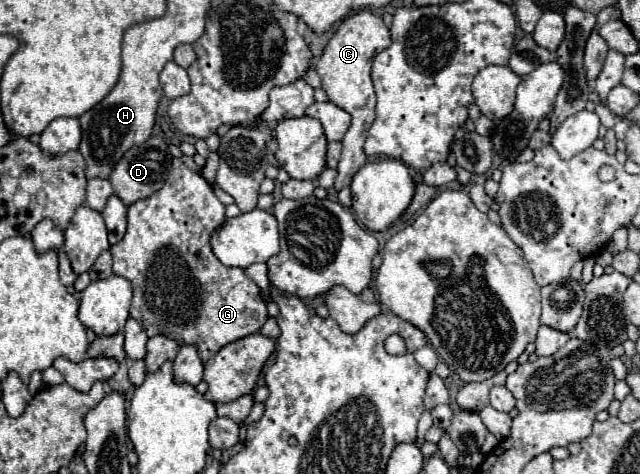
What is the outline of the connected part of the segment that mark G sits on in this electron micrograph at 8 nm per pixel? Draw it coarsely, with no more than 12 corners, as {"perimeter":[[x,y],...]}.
{"perimeter":[[174,158],[110,246],[148,336],[204,362],[260,332],[260,288],[210,234],[226,206]]}

